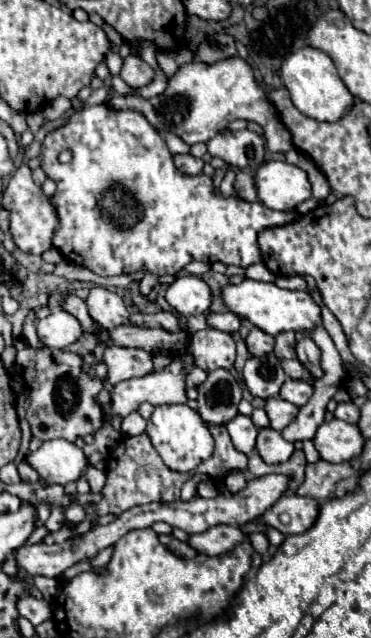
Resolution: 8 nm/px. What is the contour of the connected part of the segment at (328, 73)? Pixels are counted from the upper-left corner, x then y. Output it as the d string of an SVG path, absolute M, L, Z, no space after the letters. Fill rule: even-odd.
M304 46L304 48L300 48L300 52L294 52L292 56L288 56L288 60L284 60L284 64L282 64L282 80L292 96L294 106L302 114L306 114L318 122L336 122L354 104L354 96L348 92L348 88L340 80L330 56L326 52L320 52L318 48Z

